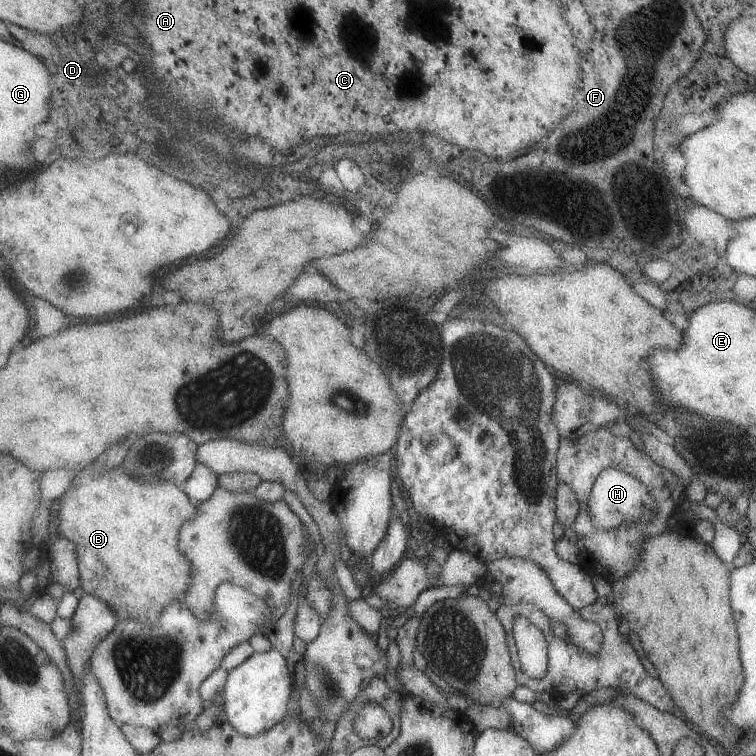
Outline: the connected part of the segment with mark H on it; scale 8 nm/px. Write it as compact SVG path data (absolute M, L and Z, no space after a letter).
M608 467L601 470L594 481L588 499L588 510L594 528L608 530L628 521L630 523L648 521L655 513L656 504L647 488L643 487L639 480L631 477L625 471Z

